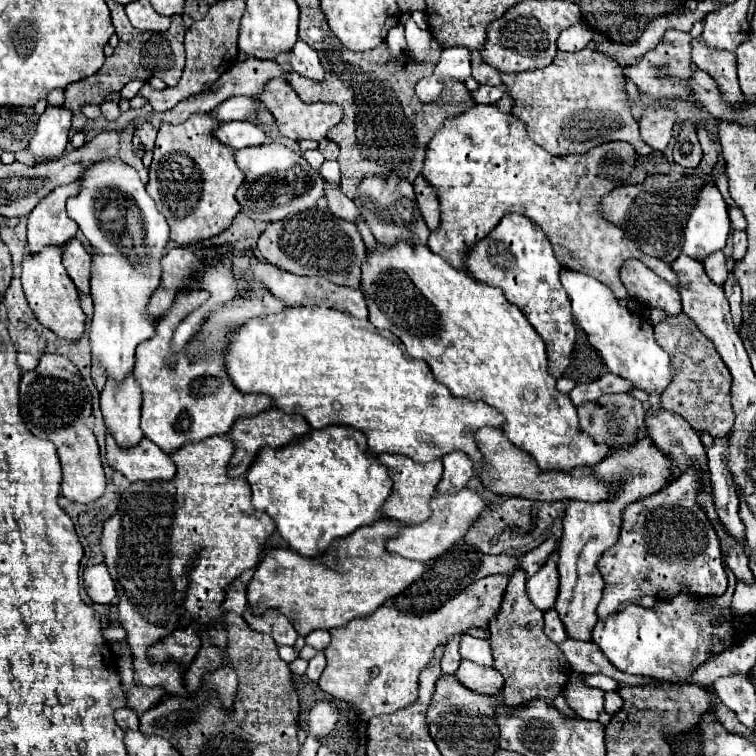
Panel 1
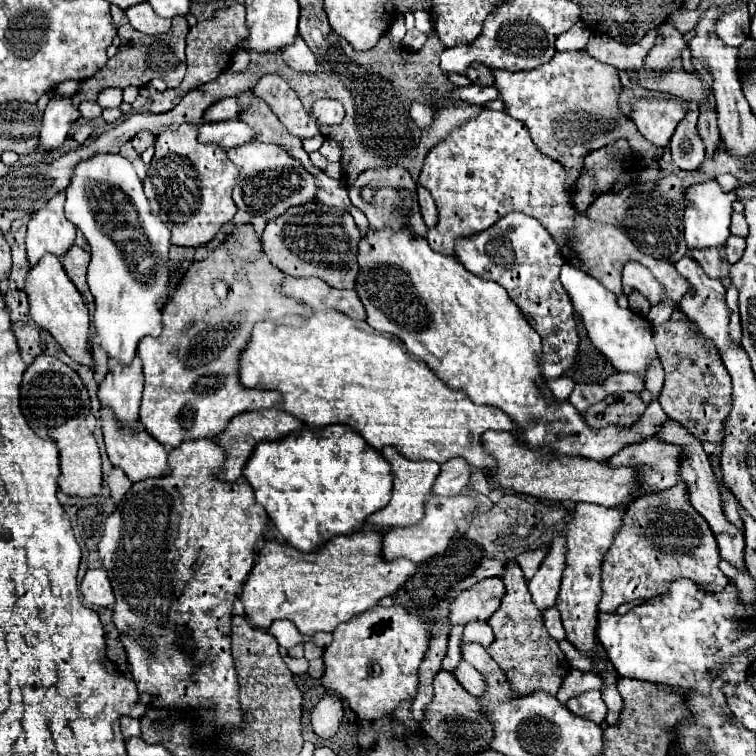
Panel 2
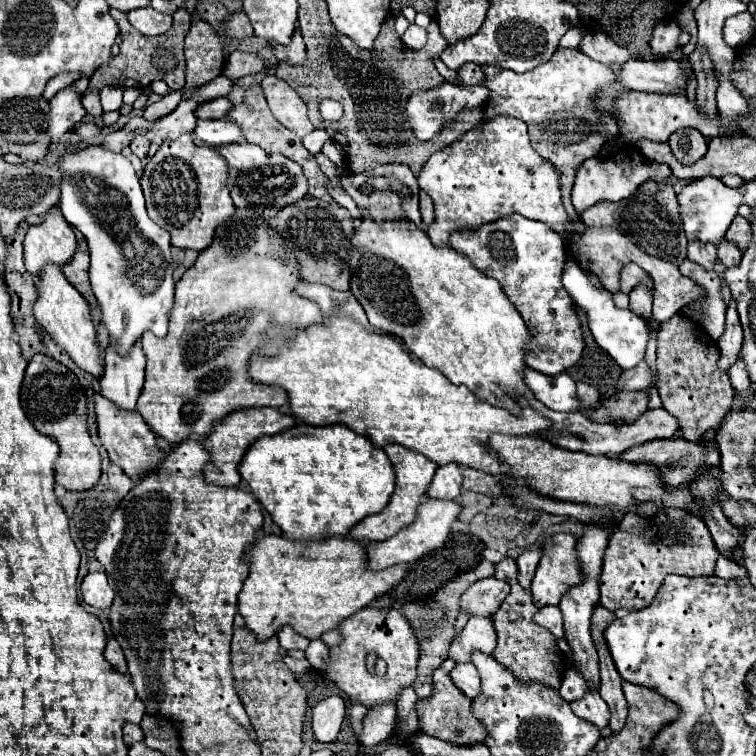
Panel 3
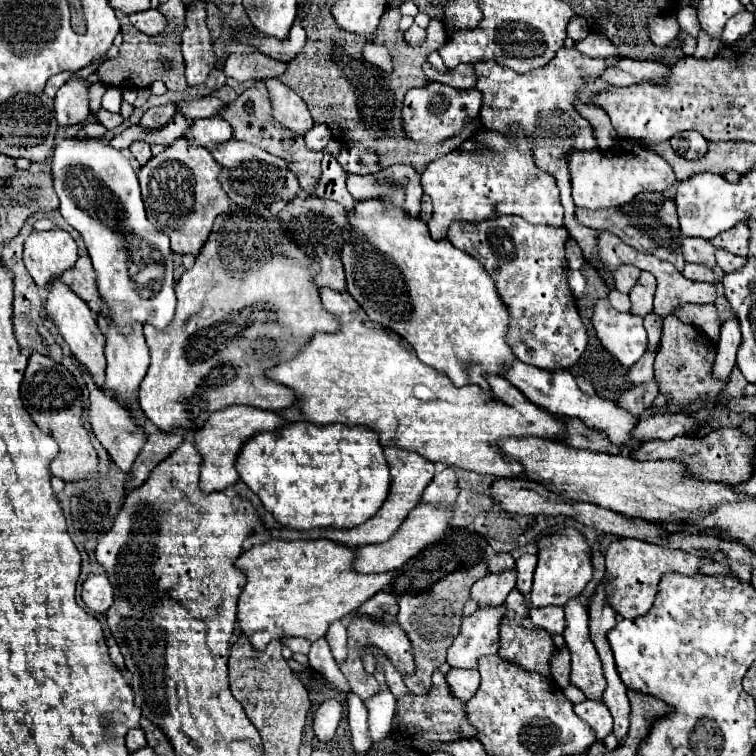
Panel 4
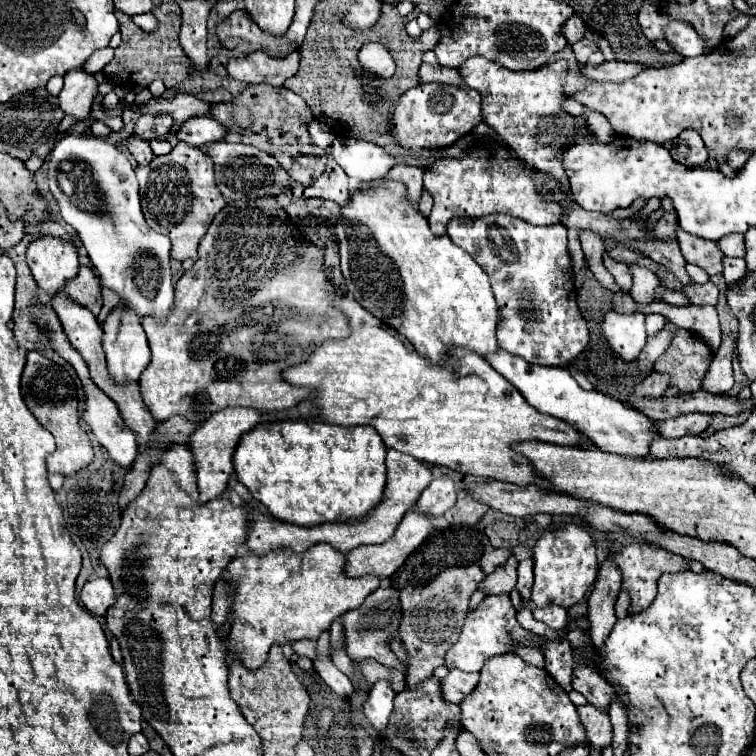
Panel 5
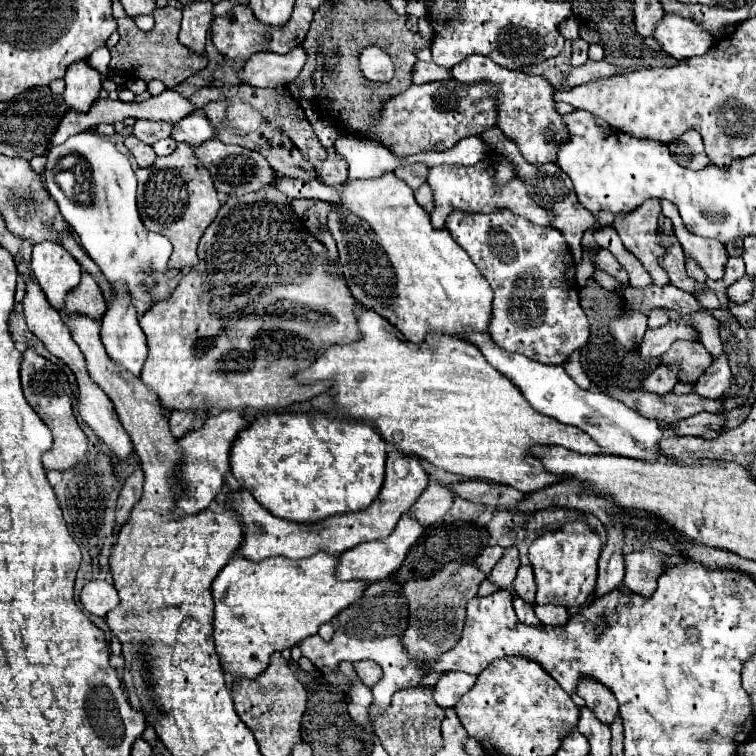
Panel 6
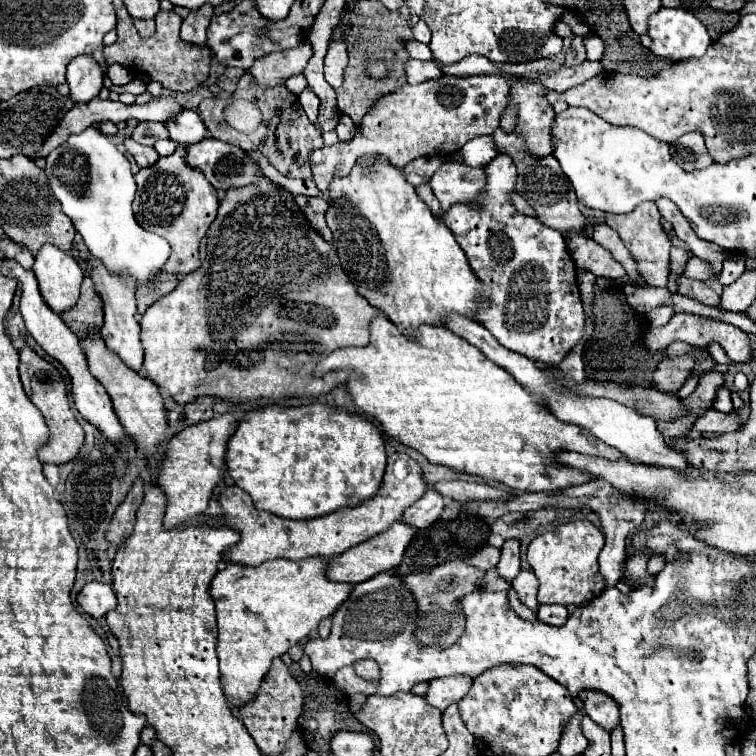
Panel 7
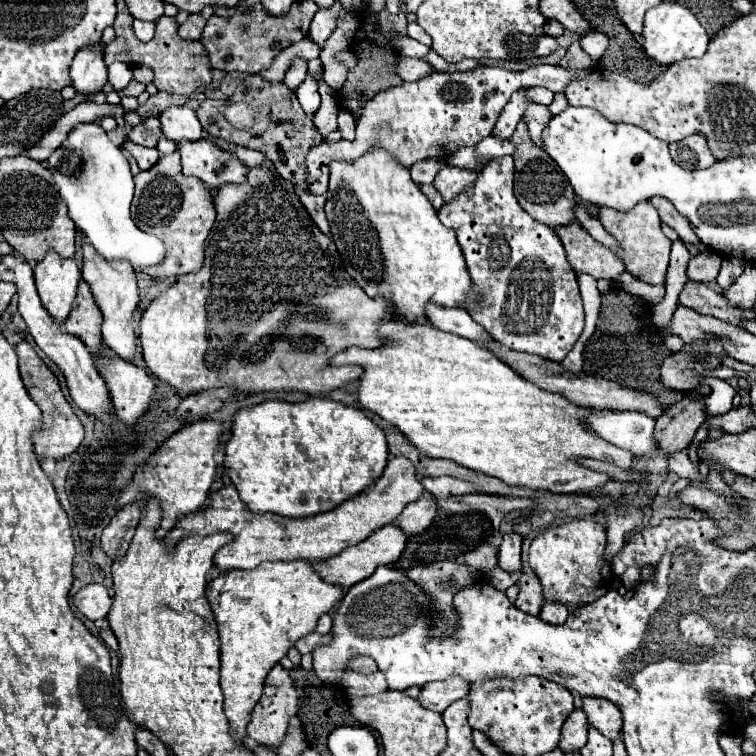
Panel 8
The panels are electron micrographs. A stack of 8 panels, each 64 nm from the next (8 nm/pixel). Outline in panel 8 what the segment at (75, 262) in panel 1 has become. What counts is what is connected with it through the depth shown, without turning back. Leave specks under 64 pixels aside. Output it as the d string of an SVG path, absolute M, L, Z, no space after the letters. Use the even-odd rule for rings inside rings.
M82 282L78 286L78 296L74 300L74 308L70 316L64 320L62 328L68 334L78 336L92 354L96 354L102 346L102 336L100 336L100 326L102 326L102 312L90 292L90 286Z

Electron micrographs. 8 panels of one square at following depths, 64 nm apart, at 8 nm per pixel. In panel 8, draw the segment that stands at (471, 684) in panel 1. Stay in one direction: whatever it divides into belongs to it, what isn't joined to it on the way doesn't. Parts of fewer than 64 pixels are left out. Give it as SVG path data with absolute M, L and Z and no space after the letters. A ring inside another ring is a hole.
M460 676L440 680L440 682L430 682L428 686L422 686L422 694L418 696L420 704L424 704L428 710L434 712L444 712L454 700L460 700L468 694L470 684L462 680Z

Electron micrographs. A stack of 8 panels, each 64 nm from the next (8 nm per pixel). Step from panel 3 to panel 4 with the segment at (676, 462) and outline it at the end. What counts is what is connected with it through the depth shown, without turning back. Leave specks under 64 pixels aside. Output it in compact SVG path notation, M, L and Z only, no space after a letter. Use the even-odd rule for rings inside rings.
M722 428L698 440L692 440L692 436L676 436L666 442L644 442L628 456L634 460L676 460L688 468L694 480L734 484L736 480L748 480L748 472L752 470L752 452L748 452L748 448L752 448L752 444L748 444L748 440L744 440L736 428Z

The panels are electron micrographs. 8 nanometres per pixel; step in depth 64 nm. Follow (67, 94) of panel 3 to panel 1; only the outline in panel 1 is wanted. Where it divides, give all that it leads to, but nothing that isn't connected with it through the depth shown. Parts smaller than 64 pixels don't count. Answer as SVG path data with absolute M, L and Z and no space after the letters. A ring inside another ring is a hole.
M48 106L36 124L36 132L28 144L28 152L36 160L60 158L68 144L70 118L72 114L64 112L64 108Z

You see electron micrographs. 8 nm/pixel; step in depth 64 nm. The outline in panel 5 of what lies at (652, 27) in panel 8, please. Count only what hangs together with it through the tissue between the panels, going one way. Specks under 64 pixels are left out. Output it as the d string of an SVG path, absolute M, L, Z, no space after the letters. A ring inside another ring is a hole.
M672 20L666 32L666 40L672 44L674 52L682 56L696 56L696 54L702 54L704 50L702 38L696 34L692 26L688 26L682 20Z

